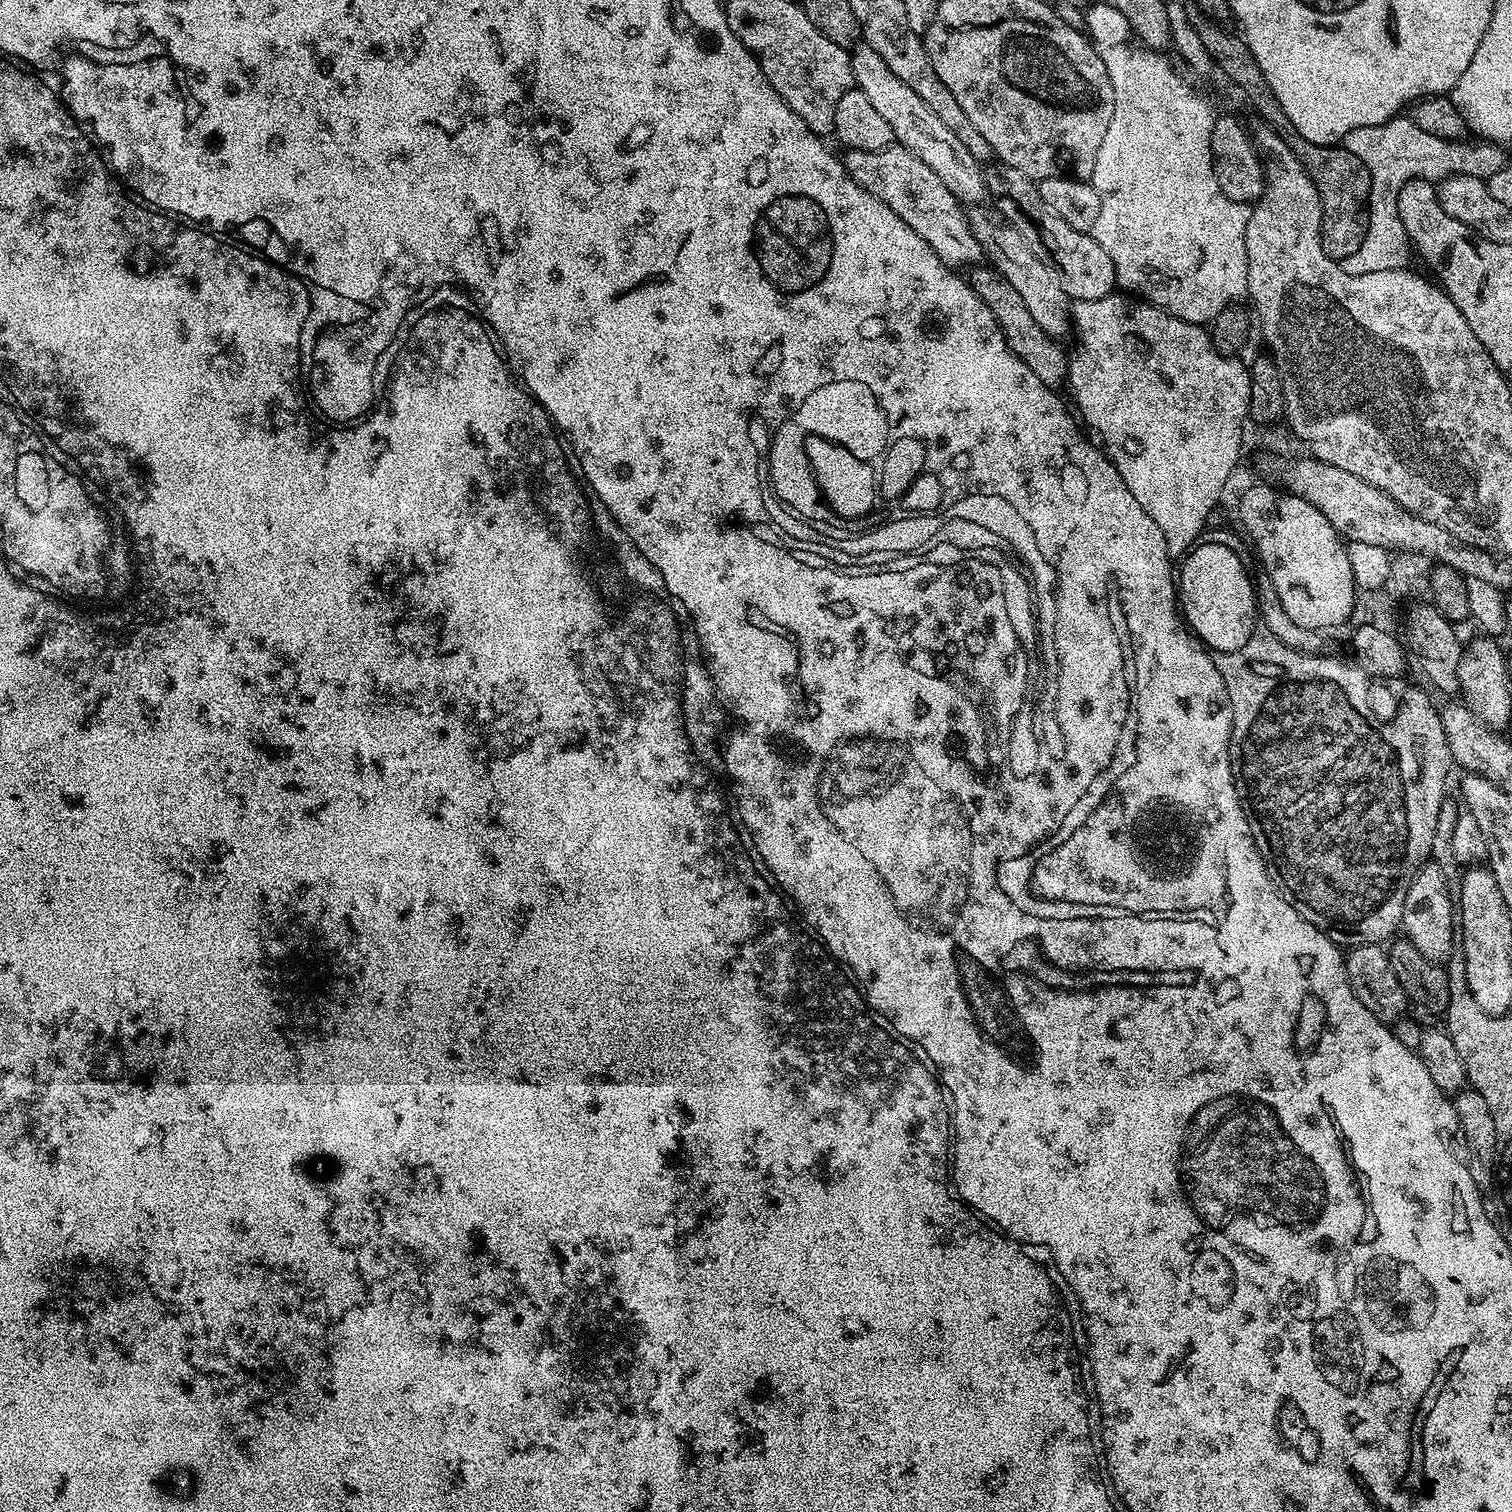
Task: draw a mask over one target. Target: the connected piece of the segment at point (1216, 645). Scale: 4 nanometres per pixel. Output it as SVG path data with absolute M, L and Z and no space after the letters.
M1202 542L1185 555L1182 570L1178 572L1178 600L1183 619L1201 643L1215 653L1237 652L1250 639L1254 628L1254 586L1237 555L1227 543Z

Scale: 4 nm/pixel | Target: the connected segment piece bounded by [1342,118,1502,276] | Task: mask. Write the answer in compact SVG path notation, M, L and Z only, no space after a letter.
M1393 118L1378 126L1359 128L1346 134L1342 144L1364 164L1370 182L1364 241L1356 255L1346 264L1347 271L1353 276L1390 270L1401 263L1400 255L1404 252L1404 244L1406 248L1406 240L1400 234L1392 236L1392 224L1394 228L1396 203L1402 186L1417 178L1443 178L1453 174L1471 174L1487 178L1502 166L1499 147L1480 142L1477 143L1477 148L1471 148L1468 144L1452 148L1456 146L1426 134L1408 118Z

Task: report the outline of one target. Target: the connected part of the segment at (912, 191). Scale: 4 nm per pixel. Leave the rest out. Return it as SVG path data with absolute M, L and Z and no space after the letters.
M889 146L883 152L872 155L866 152L852 152L849 157L849 160L846 160L846 168L852 179L871 192L899 220L906 222L910 230L920 235L943 264L968 266L979 261L976 259L979 256L981 258L982 247L970 231L961 205L917 156L913 156L903 146Z

